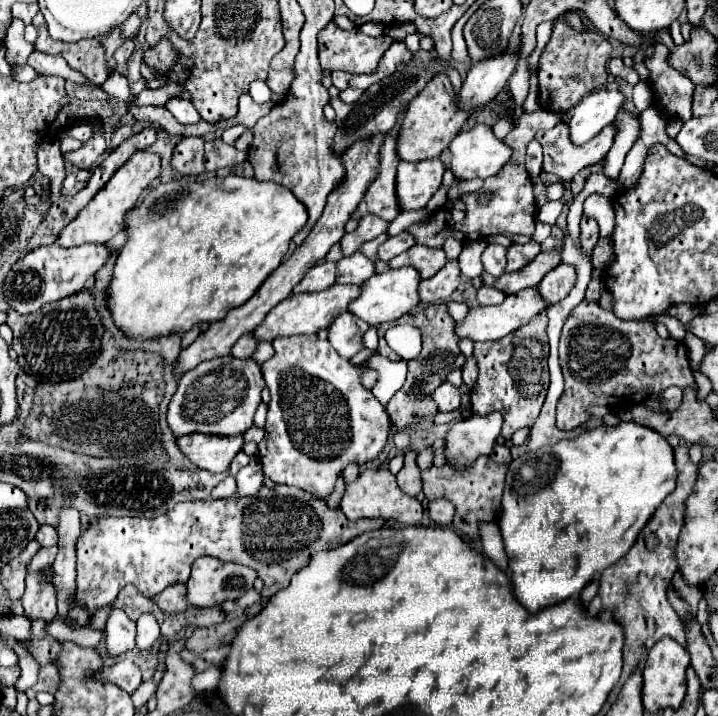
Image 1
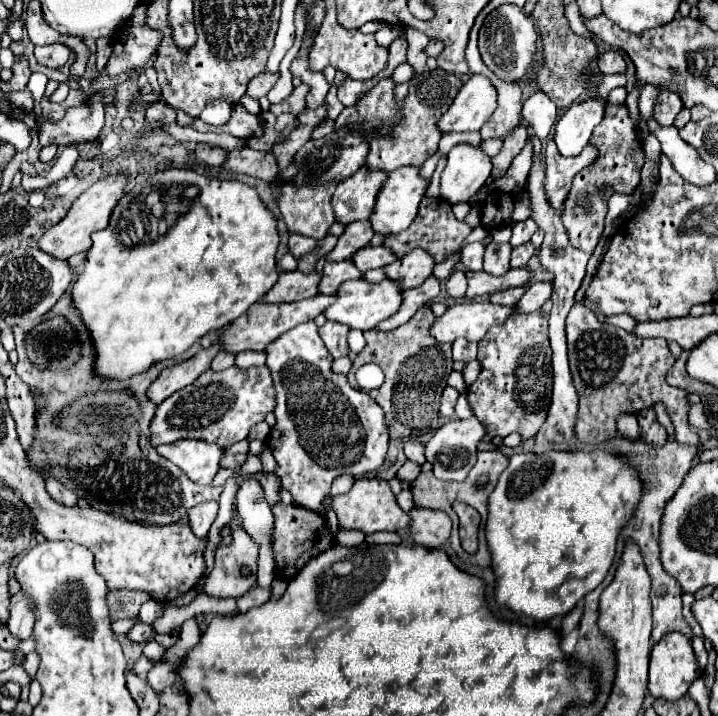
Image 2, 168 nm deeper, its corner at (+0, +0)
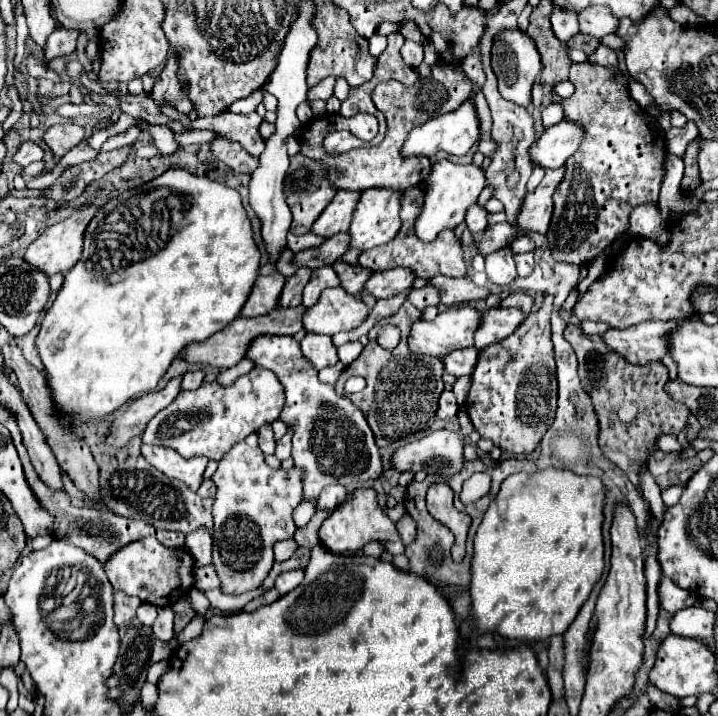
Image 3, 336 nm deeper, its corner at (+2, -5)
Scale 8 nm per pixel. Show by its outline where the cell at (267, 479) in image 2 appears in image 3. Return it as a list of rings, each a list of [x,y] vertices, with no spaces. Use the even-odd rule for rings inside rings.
[[[257,433],[233,445],[213,475],[217,495],[213,503],[213,567],[221,579],[221,591],[227,595],[241,595],[257,589],[271,571],[273,543],[279,539],[293,539],[295,523],[291,511],[301,503],[301,471],[299,469],[271,469],[263,461],[257,445]]]

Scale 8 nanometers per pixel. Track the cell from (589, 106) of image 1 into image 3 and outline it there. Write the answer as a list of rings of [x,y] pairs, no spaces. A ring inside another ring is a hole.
[[[563,119],[557,125],[545,129],[545,133],[535,141],[535,145],[531,147],[531,159],[545,169],[561,167],[577,151],[581,137],[585,137],[581,125]]]

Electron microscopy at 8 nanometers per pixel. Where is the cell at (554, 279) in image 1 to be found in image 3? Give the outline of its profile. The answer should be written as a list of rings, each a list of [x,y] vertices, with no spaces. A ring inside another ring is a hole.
[[[495,307],[495,309],[483,311],[481,325],[475,333],[475,347],[483,349],[485,345],[501,341],[503,337],[513,333],[513,329],[517,329],[517,325],[525,321],[525,317],[527,315],[515,307],[509,307],[509,309]]]

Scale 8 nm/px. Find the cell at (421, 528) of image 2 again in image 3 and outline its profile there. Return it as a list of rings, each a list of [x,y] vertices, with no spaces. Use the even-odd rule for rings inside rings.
[[[403,515],[397,521],[397,531],[399,531],[399,535],[401,535],[401,539],[403,539],[405,545],[413,543],[413,539],[417,537],[417,525],[415,525],[415,521],[409,515]]]

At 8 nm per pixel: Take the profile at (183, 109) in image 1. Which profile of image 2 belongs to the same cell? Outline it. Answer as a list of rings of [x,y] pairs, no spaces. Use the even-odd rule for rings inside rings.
[[[215,100],[213,104],[209,104],[203,112],[201,112],[201,120],[207,122],[207,124],[213,124],[213,126],[225,126],[231,118],[231,112],[233,112],[233,104],[227,102],[227,100]]]

